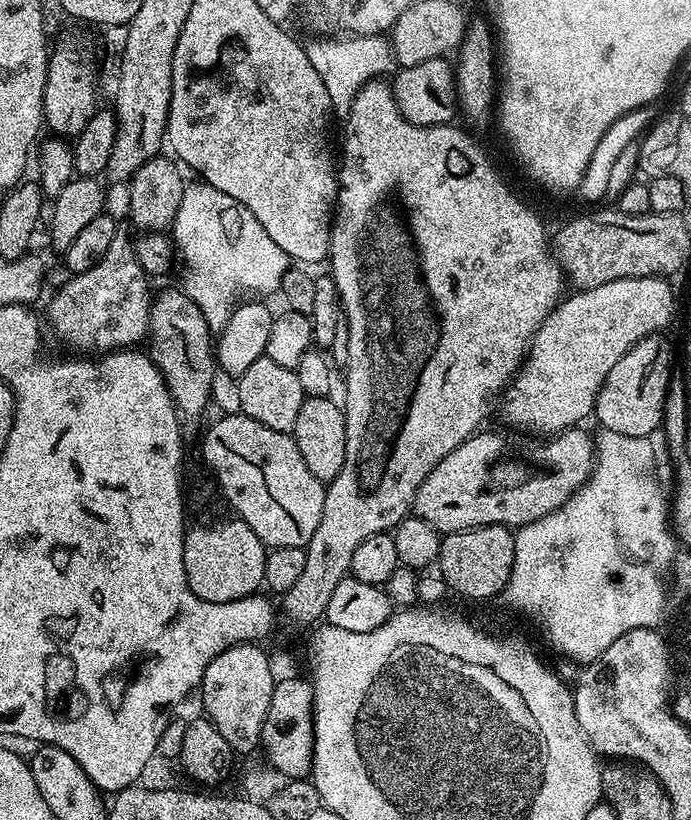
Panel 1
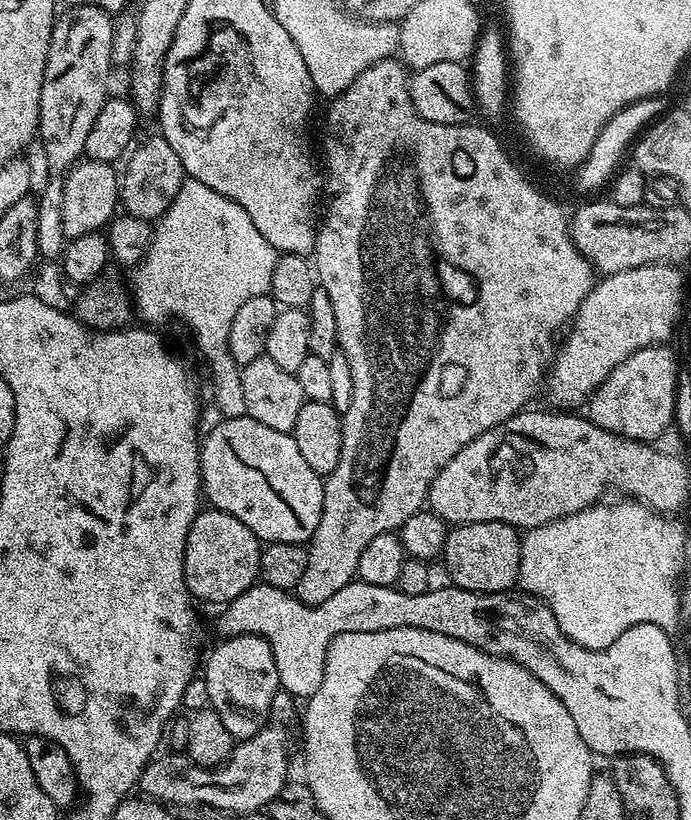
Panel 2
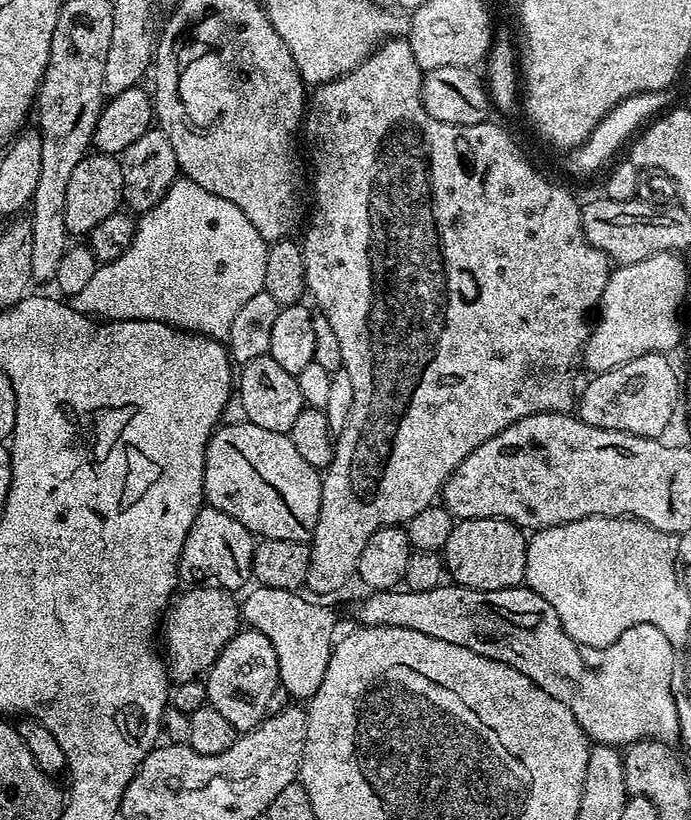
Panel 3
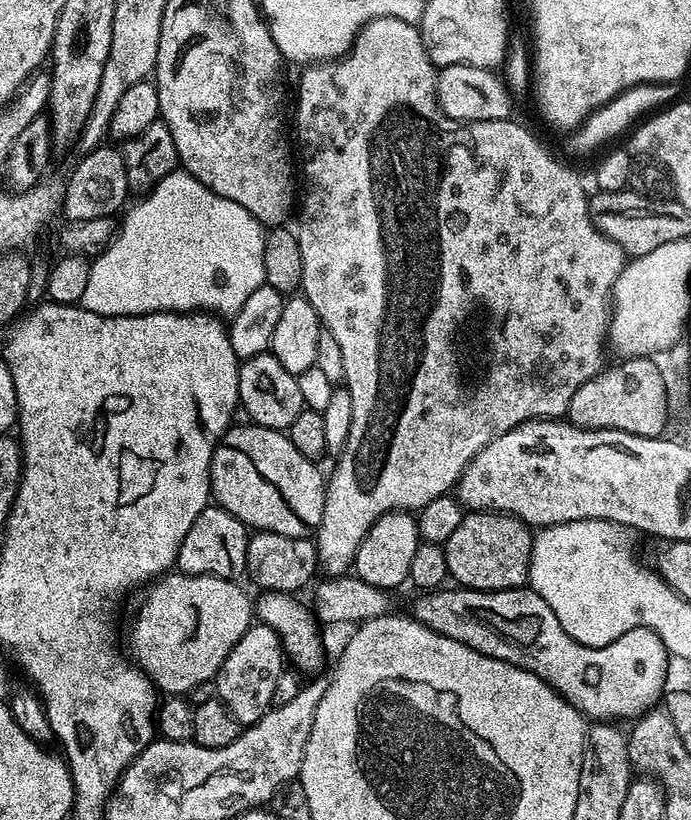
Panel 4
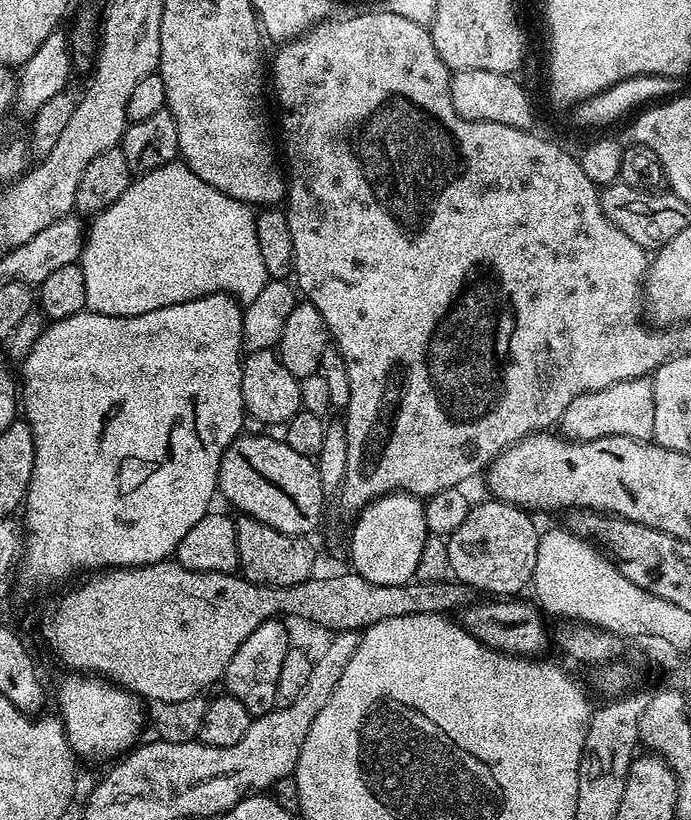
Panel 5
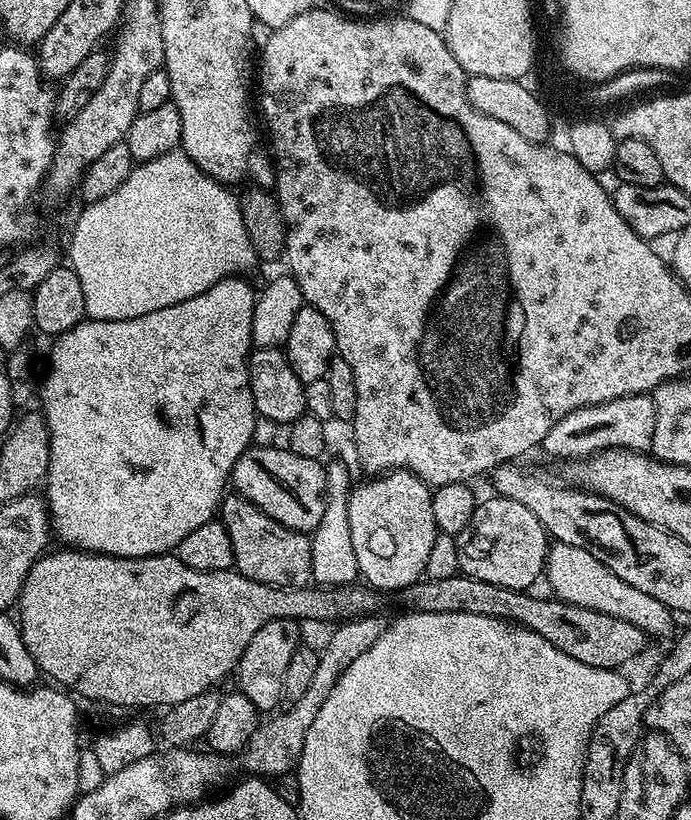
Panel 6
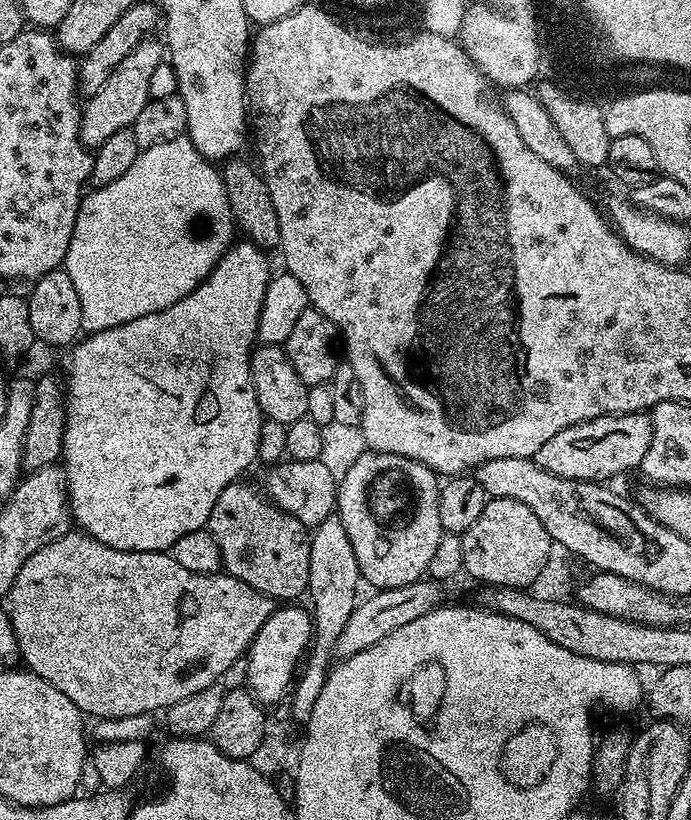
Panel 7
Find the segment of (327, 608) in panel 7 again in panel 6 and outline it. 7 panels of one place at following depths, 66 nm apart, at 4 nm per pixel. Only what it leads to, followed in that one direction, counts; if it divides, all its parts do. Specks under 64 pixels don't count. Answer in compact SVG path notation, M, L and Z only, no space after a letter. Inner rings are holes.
M331 459L325 465L326 498L322 521L310 534L311 568L313 581L323 587L345 587L355 583L359 577L359 568L354 553L354 542L350 537L349 494L352 489L352 470L343 462Z

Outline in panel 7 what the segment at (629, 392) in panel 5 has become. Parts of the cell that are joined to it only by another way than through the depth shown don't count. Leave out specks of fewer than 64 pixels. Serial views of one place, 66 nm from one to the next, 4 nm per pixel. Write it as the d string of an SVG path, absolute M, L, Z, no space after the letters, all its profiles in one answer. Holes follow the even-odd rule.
M648 412L599 416L558 430L558 434L536 452L534 459L539 468L558 474L558 478L608 482L611 476L620 476L631 468L632 471L639 469L642 458L646 458L646 450L650 450L651 437L652 418Z

